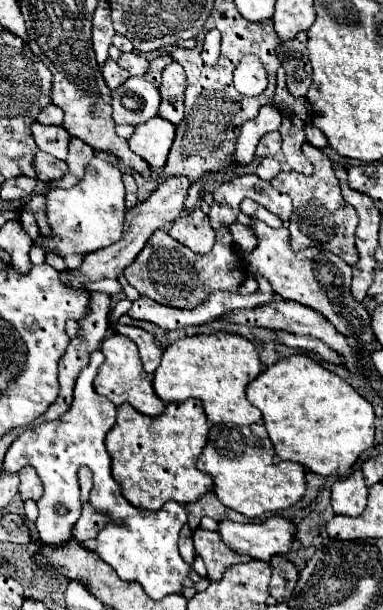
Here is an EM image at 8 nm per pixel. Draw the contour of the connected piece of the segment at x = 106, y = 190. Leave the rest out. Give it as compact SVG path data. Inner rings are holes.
M94 156L86 168L84 178L68 188L68 190L50 190L46 194L46 216L48 224L54 232L54 238L38 238L36 244L46 252L54 252L58 256L76 254L76 252L94 252L98 248L106 248L120 240L122 222L124 222L124 184L122 172L118 166L110 164Z

